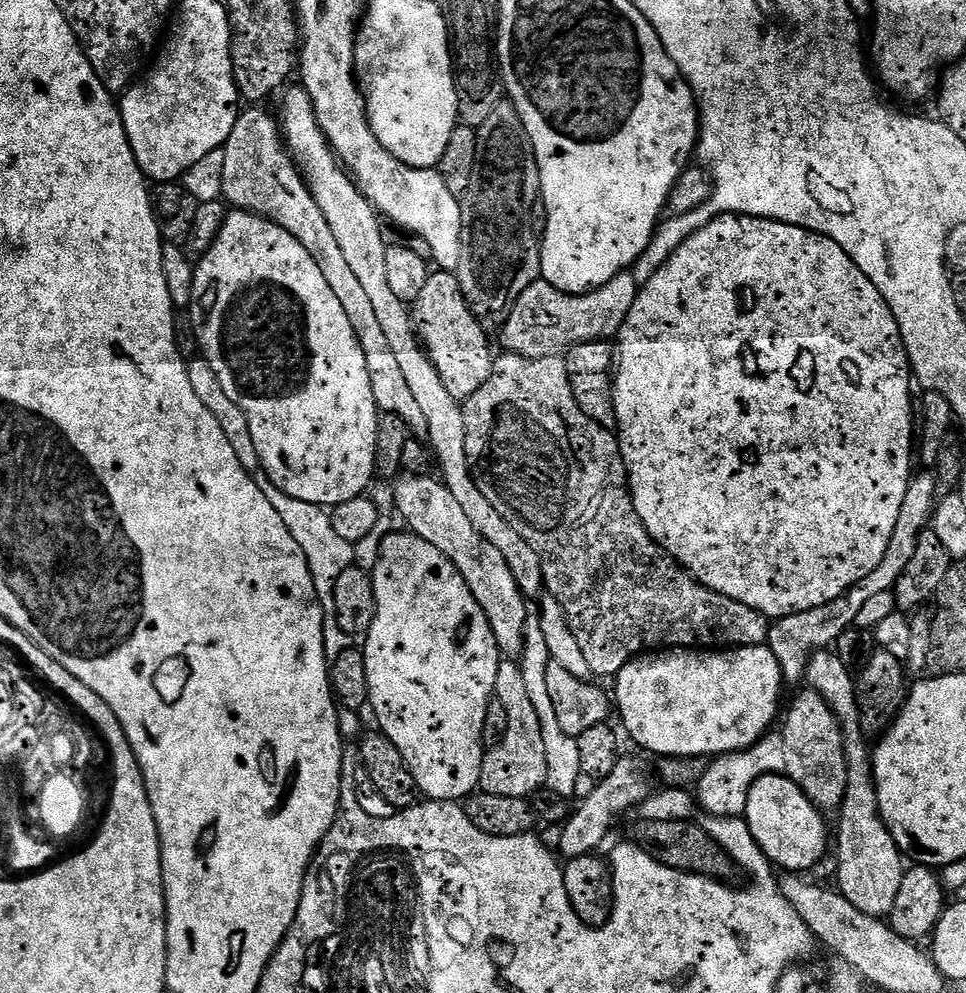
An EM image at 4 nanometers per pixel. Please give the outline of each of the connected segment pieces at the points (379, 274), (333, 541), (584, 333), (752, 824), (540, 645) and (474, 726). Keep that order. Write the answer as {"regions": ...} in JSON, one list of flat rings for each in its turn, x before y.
{"regions":[[[303,86,290,87,285,87,279,93,281,96,278,129,286,145,286,151,295,160,296,167,304,177,304,183,308,185,314,202,318,202,318,210,326,214,326,222,330,224,330,231,334,234,334,239,338,242,346,263,358,278,359,284,366,290,366,295,374,306,374,315,378,318,387,341,390,342,390,350,403,376,406,377,406,383,410,386,415,401,422,409,422,415,426,418,428,427,426,438,430,443,435,463,438,465,438,472,440,468,439,475,442,477,442,483,450,490,450,494,454,494,454,499,462,506,466,518,474,522,474,530,478,530,478,534,482,534,482,538,486,538,486,542,490,542,490,546,494,546,494,550,498,550,502,558,506,558,506,566,510,566,510,574,514,574,514,582,518,582,525,597,533,598,532,596,536,595,539,597,544,588,542,562,534,546,530,546,526,538,522,538,522,534,518,534,518,530,514,530,514,526,510,526,510,522,506,522,506,518,502,518,502,514,498,514,498,510,490,506,486,494,478,490,472,477,472,467,468,465,466,458,466,422,461,401,451,397,449,391,443,386,438,370,422,347,409,305,399,300,394,295,394,290,390,290,390,282,386,279,384,269,386,245,380,229,381,217,329,147,316,121,316,111,310,94]],[[263,470,253,472,252,481,256,483,258,490,262,490,262,495,268,499,270,506,274,510,278,510,282,522,286,522,286,530,290,530,294,542,298,542,298,546,310,566,311,576,314,578,315,592,318,594,324,614,323,649,326,650,326,658,331,664,337,660,339,654,354,646,354,638,346,634,338,625,337,614,334,610,334,587,337,585,338,577,343,570,353,567,355,563,355,545,346,542,337,535,329,513,321,505,302,502,298,498,290,498,290,494,278,490,278,486,274,486,274,482,270,482,269,476]],[[631,271,619,272,606,286,594,289,593,292,587,292,581,296,571,296,554,286,550,286,545,280,535,280,522,294,512,303,508,310,508,315,502,321,500,332,500,344,505,353,514,356,529,356,534,359,538,356,555,356,557,354,567,353,569,348,576,344,585,344,602,340,611,341,619,337,622,322,626,322,626,314,630,314,630,306,634,306,638,285,633,278]],[[787,774,764,776,758,778,750,786,748,809,746,819,751,834,758,842,758,846,765,852,765,856,777,869,785,868,788,874,804,874,807,868,812,868,824,856,824,851,830,848,830,832,824,825,825,813,821,812,816,805,806,798,806,794,793,782]],[[532,614,528,617,528,625,524,631,524,653,518,657,518,663,522,670,522,679,526,682,526,690,530,693,530,702,534,702,534,710,538,710,538,722,542,722,542,742,546,745,546,786,564,797,575,797,578,776,582,772,582,761,578,754,576,737,562,730,546,686,546,666,552,663,552,659,546,650,546,638,542,638,539,615]],[[389,531,380,544,378,562,370,569,374,598,376,599,376,613,374,622,370,626,367,636,362,640,362,651,366,662,366,678,368,679,368,704,376,711,379,731,384,733,402,754,414,782,421,793,429,800,463,801,479,789,482,762,484,761,485,746,482,738,482,722,486,722,486,706,494,699,494,678,498,678,498,666,501,662,500,648,496,645,494,630,490,630,490,622,486,622,486,614,482,614,482,606,474,602,474,594,470,594,470,586,458,574,458,566,442,554,442,550,430,546,420,536,410,531]]]}

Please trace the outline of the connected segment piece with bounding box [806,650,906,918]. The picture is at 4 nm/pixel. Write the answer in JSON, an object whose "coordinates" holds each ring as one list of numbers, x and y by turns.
{"coordinates":[[832,650,813,652,808,658,806,684,813,692,817,692,824,701,834,710,844,735,844,753,846,754,846,794,840,803,838,817,840,816,840,833,834,836,834,852,836,848,836,880,840,895,846,897,862,914,870,914,881,918,891,917,894,910,894,898,898,898,898,890,902,886,902,878,906,871,906,856,894,842,890,830,880,816,876,783,872,777,873,749,860,729,860,715,856,701,856,682,851,671,842,664,842,659]]}

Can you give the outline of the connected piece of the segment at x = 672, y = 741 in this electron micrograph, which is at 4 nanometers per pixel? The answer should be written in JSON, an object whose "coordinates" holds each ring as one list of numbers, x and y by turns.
{"coordinates":[[759,644,758,646,750,646,749,648,729,648,727,650,704,650,700,651,695,648,678,648,675,650,656,650,653,651,651,654,641,654,636,657,636,659,632,660,626,666,622,666,622,670,615,676,614,684,616,684,616,696,614,692,614,704,620,707,620,720,624,723,624,728,628,731,628,736,630,739,633,740,634,743,637,744,640,748,645,748,648,752,653,752,656,755,656,758,715,758,720,756,726,756,728,753,731,752,744,752,748,748,755,746,759,740,767,735,770,732,770,729,773,727,771,726,772,723,777,720,778,717,781,715,782,712,782,704,780,708,780,691,786,688,784,682,784,675,782,674,782,670,778,666,778,658,774,658,774,654,767,648,764,644]]}

